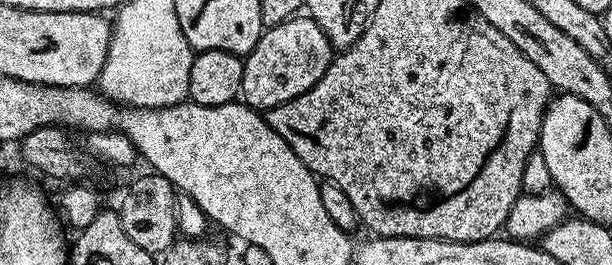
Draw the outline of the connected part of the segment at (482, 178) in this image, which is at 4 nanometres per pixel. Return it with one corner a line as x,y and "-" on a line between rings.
537,68
532,74
534,74
534,80
536,80
534,94
528,96
528,90
526,90
526,94
520,96
520,102
510,110
510,114
508,114
508,118
504,122
504,128
502,128
498,140
484,154
478,170
474,172
476,176
470,182
470,192
464,192
462,196
452,198
450,204
446,204
446,206
442,206
442,208
438,208
434,212
428,212
424,218
414,218
414,214
408,216
408,218
404,218
404,212
400,212
400,210
396,210
396,212
378,212
378,214
382,214
380,216
382,222
370,224
367,226
367,229
373,235
382,238
437,238
438,240
454,240
455,242
477,242
478,240
486,240
487,238
499,235
504,230
504,222
510,216
510,208
514,208
514,204
522,197
522,191
524,190
524,169
528,163
528,157
537,149
540,141
542,120
544,119
545,112
548,110
549,102
554,97
550,80
546,80
544,73

